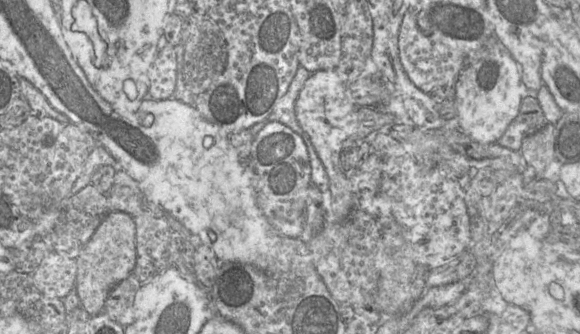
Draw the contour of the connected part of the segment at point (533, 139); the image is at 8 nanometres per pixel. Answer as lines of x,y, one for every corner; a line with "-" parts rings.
545,123
535,133
527,134
519,150
525,165
535,169
537,180
542,179
542,174
555,159
554,125

